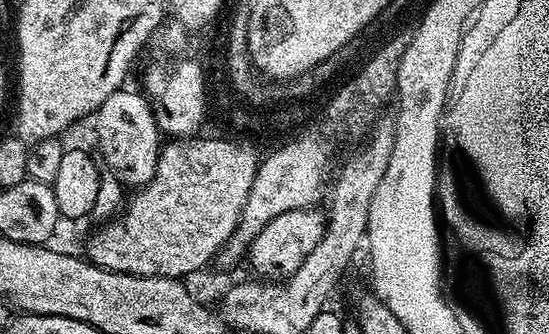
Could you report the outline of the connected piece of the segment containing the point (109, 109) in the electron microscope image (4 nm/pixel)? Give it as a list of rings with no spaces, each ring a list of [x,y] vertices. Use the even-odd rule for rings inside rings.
[[[128,91],[110,94],[110,98],[106,98],[106,102],[102,102],[102,106],[94,114],[96,144],[100,147],[99,159],[106,165],[107,171],[116,175],[125,189],[139,190],[156,177],[162,133],[156,125],[156,116],[152,113],[148,97],[139,91]]]

